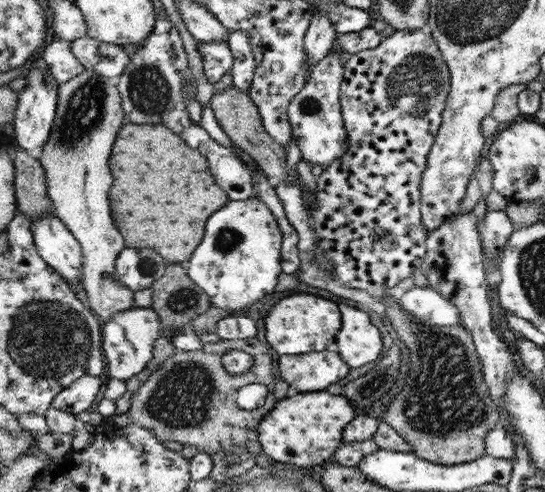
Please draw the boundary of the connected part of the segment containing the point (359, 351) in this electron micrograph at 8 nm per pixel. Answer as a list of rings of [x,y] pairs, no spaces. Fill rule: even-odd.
[[[339,300],[339,305],[342,310],[342,319],[344,320],[344,325],[346,327],[342,327],[342,335],[338,335],[338,347],[342,347],[342,359],[346,359],[346,363],[350,363],[350,367],[354,367],[354,369],[358,369],[358,367],[362,367],[362,365],[366,365],[366,363],[372,363],[372,361],[376,361],[378,357],[380,357],[380,353],[384,353],[382,349],[384,349],[384,345],[382,345],[382,339],[380,339],[380,331],[370,323],[370,317],[368,317],[368,313],[364,313],[364,308],[359,308],[359,309],[354,309],[354,305],[340,305],[340,300]]]

